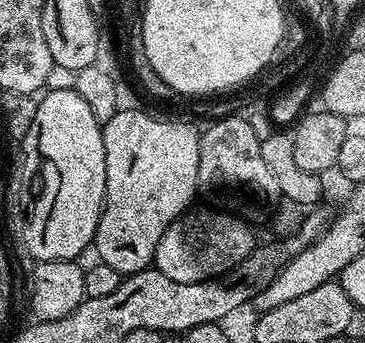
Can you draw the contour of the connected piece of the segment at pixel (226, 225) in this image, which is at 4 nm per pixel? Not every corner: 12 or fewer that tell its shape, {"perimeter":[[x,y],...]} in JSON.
{"perimeter":[[187,213],[160,236],[152,266],[199,282],[254,249],[241,217]]}

